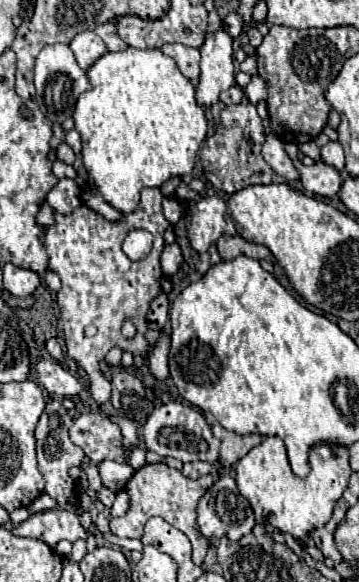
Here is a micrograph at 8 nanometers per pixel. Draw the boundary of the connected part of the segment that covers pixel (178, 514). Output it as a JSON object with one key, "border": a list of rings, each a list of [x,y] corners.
{"border":[[[146,464],[128,482],[128,496],[130,496],[130,508],[125,516],[112,518],[109,525],[111,532],[120,538],[141,539],[144,532],[144,524],[150,516],[160,516],[174,528],[182,530],[190,542],[192,542],[192,562],[202,564],[204,556],[210,547],[209,541],[196,528],[196,504],[200,496],[216,482],[216,474],[202,476],[198,480],[186,478],[180,470],[168,468],[166,464]]]}

